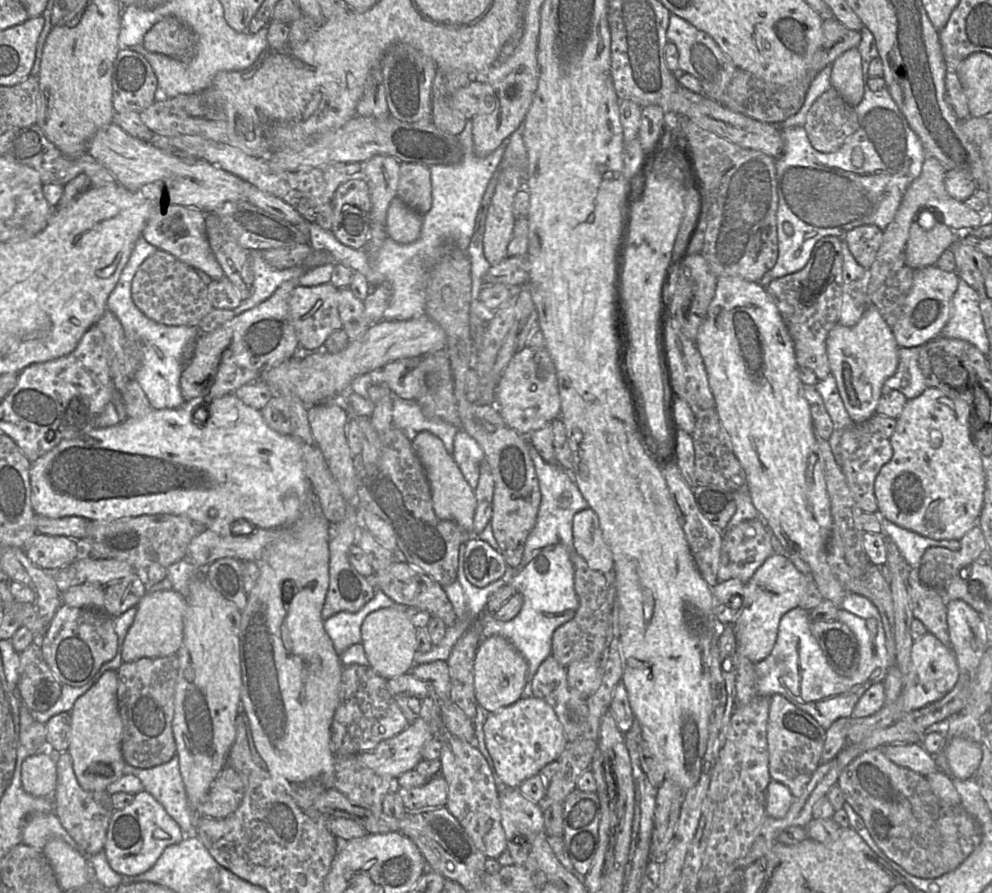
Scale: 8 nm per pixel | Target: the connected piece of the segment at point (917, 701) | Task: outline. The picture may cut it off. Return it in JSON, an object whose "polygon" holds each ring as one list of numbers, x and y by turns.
{"polygon":[[927,632,920,639,913,641,909,672,903,679,902,690,897,699,885,704,870,716,853,719,846,738,847,744,858,743,872,732,892,725,906,713,942,699,952,690,958,677,959,668,952,648,945,646,937,637]]}

